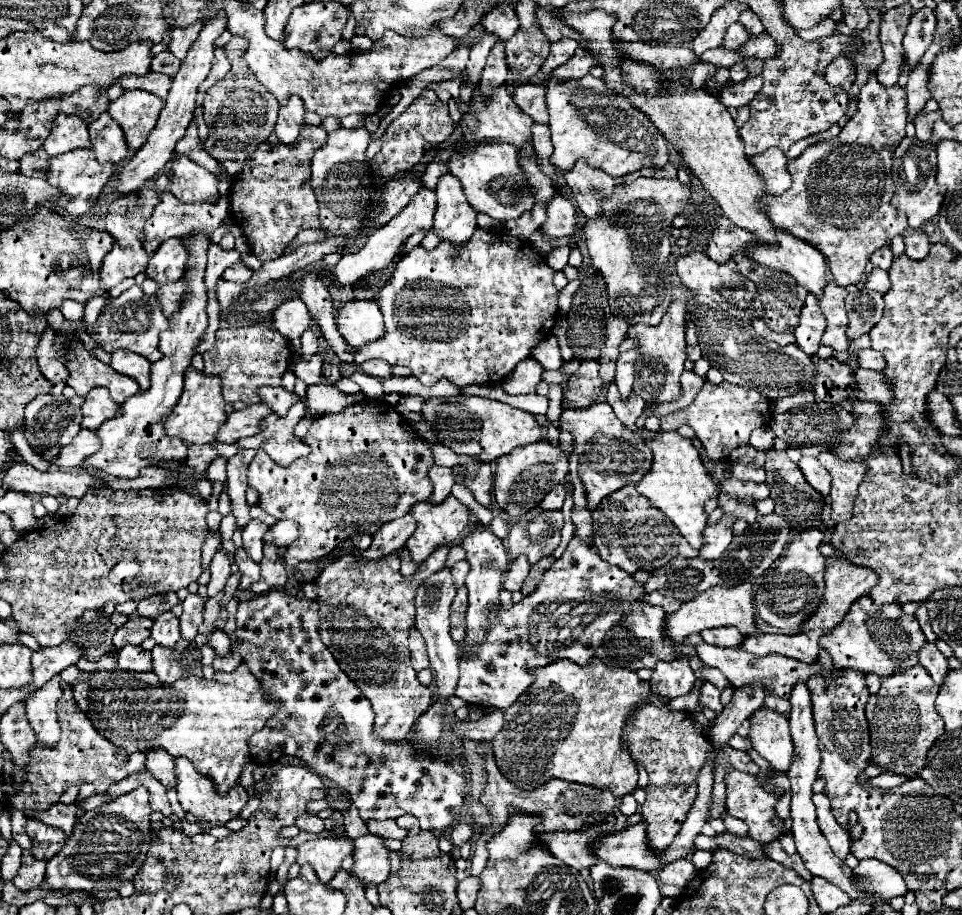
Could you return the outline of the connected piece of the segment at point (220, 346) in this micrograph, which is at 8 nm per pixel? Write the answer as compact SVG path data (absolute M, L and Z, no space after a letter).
M270 321L256 323L250 327L232 327L232 329L218 329L216 343L210 351L204 353L204 373L216 375L222 381L222 395L226 403L256 403L260 399L258 387L264 385L280 385L282 375L290 369L292 361L290 343L282 337Z

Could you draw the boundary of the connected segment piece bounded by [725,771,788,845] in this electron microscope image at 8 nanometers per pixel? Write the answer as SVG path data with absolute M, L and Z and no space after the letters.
M734 771L734 775L730 775L726 779L726 802L725 808L727 813L742 821L746 821L748 825L748 835L758 841L758 843L770 843L774 839L778 839L780 835L784 835L788 831L786 821L782 821L782 827L774 825L774 817L778 817L776 813L776 803L782 799L782 795L776 795L772 791L766 791L760 783L758 777L748 775L748 773L740 773Z

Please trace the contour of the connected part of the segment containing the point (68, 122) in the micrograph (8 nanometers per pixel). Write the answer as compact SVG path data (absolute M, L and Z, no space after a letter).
M58 113L52 125L52 131L46 137L42 147L50 157L56 157L64 151L72 151L78 147L90 147L86 123L78 115Z

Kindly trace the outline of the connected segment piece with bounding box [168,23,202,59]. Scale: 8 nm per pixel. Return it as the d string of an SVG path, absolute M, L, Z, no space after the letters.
M196 23L196 25L190 25L190 27L186 28L173 28L172 33L170 33L168 51L172 51L178 59L184 59L190 43L194 43L194 39L198 37L200 27L202 25Z

